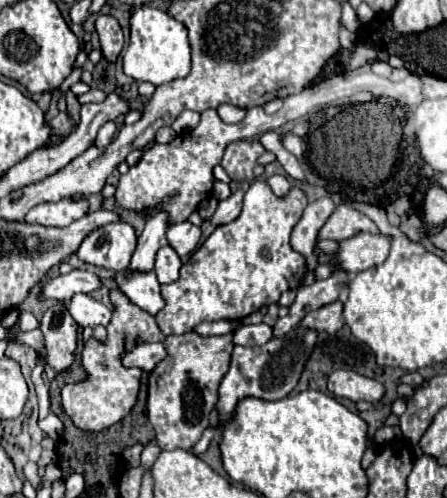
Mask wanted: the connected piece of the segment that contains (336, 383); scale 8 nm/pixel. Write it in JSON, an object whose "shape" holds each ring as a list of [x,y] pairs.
{"shape":[[[336,370],[328,378],[328,390],[334,396],[348,398],[348,400],[366,400],[366,402],[380,402],[384,394],[384,386],[372,378],[360,376],[352,370]]]}

